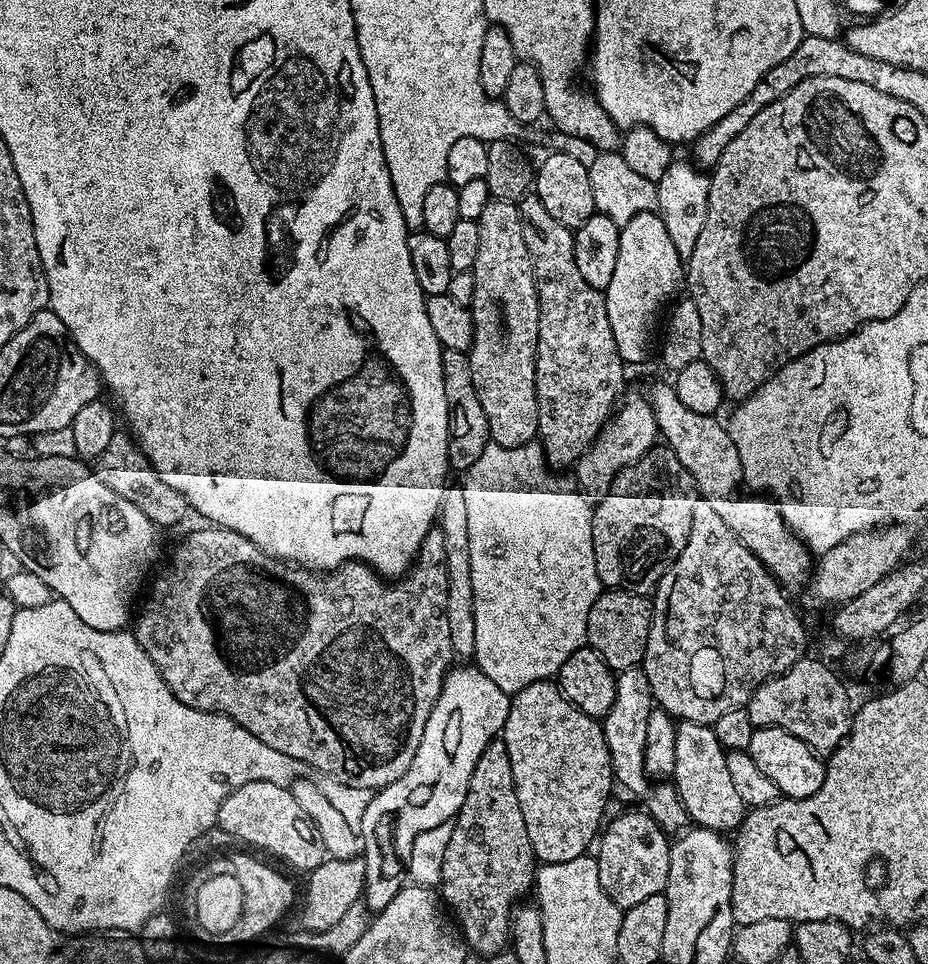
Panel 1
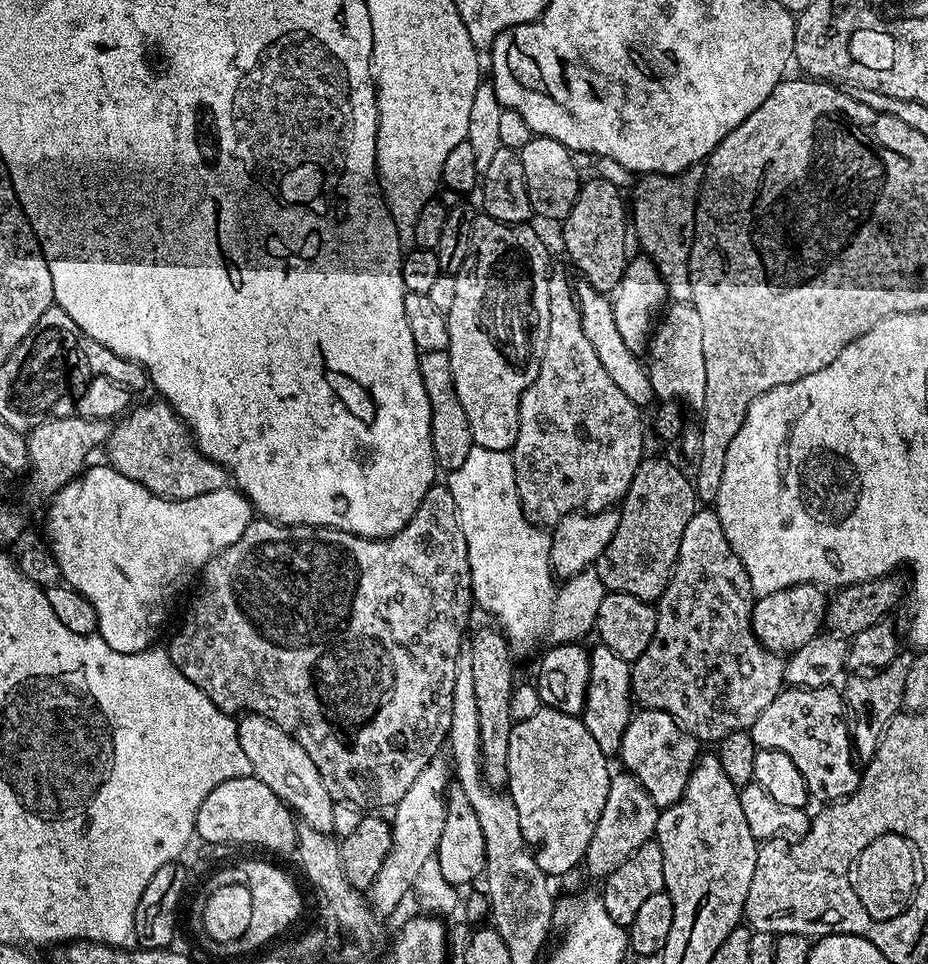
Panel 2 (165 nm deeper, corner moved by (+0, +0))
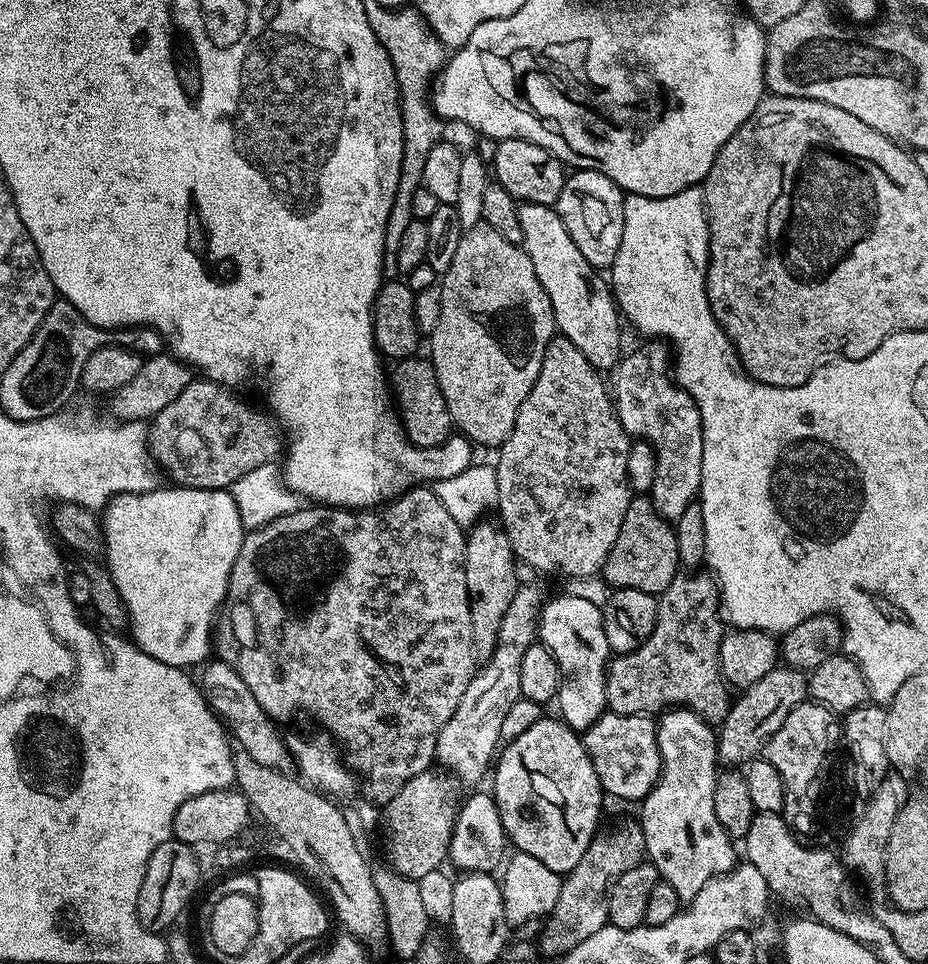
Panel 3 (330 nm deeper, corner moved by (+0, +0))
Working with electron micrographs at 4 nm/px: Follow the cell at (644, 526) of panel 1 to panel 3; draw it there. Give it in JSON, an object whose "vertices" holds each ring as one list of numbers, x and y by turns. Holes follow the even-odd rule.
{"vertices":[[633,495,626,518,622,518,622,530,618,530,618,539,614,541,602,569,605,582,612,584,613,589,629,588,659,594,666,591,670,582,676,579,679,568,675,527,662,514,658,514,647,495]]}

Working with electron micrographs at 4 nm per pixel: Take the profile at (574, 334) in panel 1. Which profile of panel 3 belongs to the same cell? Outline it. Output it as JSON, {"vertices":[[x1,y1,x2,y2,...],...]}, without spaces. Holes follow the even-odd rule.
{"vertices":[[559,334,553,335,552,341,546,346,544,357,542,358,542,370,538,370,538,378,526,394,522,406,518,410,518,418,514,422,514,430,504,439,503,444,498,449,500,457,494,460,496,477,498,478,498,505,499,523,508,535,508,541,512,547,512,552,521,565,529,564,536,572,557,572,560,576,592,576,601,571,614,546,614,541,618,539,618,530,622,530,622,518,626,518,626,510,630,506,634,495,632,487,628,485,628,475,626,474,626,454,630,450,632,440,628,431,622,426,621,415,613,397,610,395,609,385,604,384,601,373,592,365,570,342,570,338]]}

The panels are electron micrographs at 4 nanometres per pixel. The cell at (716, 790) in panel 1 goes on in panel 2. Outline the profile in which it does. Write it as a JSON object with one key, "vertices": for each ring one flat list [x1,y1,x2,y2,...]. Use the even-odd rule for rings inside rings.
{"vertices":[[645,708,637,711,626,726,626,734,622,734,618,760,624,763,621,764,623,771,634,777,646,790,646,794,650,794,656,807,663,810,682,798,682,794,686,790,686,782,701,755,702,749,700,748,702,748,701,741,697,740,695,736,691,736,670,714,666,714,662,710]]}

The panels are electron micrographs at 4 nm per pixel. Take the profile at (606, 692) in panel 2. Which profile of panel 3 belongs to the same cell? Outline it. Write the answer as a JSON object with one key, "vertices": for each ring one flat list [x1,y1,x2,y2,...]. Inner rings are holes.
{"vertices":[[556,596,540,610,538,640,548,647,560,667,559,719,582,734,604,715,608,698,606,678,610,663,610,649,606,642,604,613,599,603,584,596]]}

